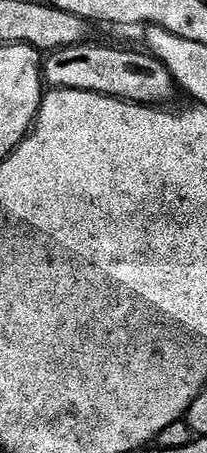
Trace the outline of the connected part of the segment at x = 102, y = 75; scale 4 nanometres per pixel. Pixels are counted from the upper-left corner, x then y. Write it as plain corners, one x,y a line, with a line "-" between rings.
87,42
68,46
67,48
57,48
45,57
42,74
45,83
51,89
67,88
68,90
80,90
81,92
95,92
101,96
113,96
116,100
127,100
129,104
148,104
151,106
166,106
173,96
176,96
176,85
172,74
149,52
139,50
133,52
130,48
109,48
106,44
93,44

